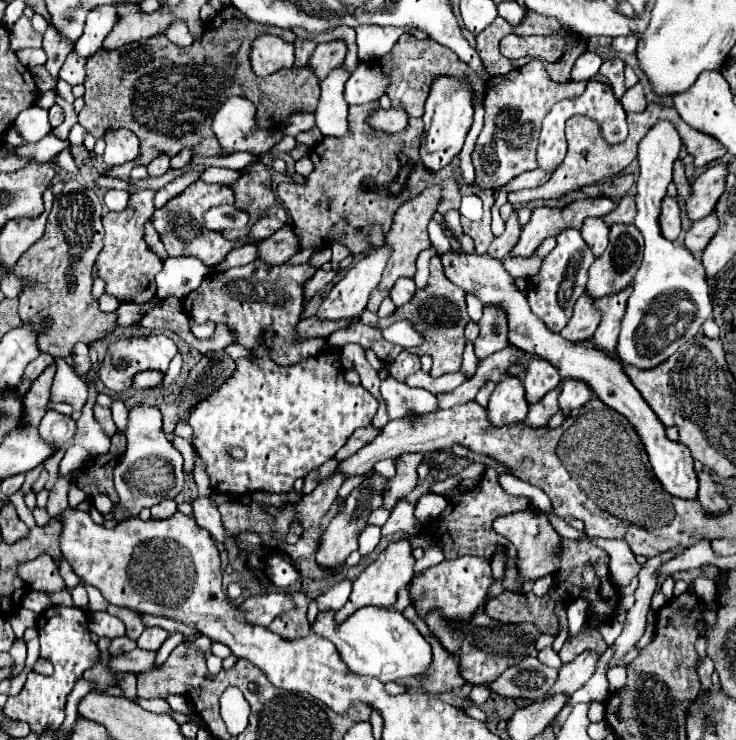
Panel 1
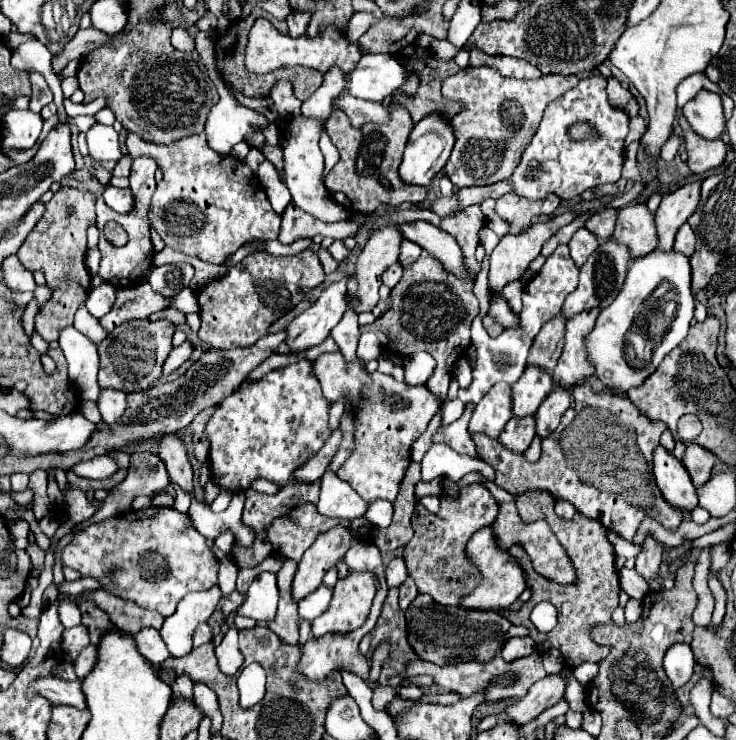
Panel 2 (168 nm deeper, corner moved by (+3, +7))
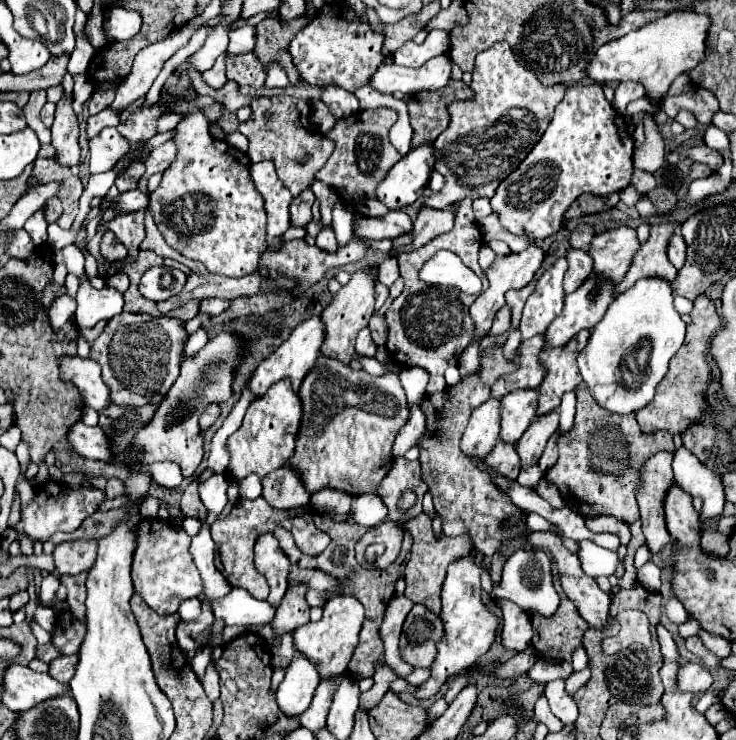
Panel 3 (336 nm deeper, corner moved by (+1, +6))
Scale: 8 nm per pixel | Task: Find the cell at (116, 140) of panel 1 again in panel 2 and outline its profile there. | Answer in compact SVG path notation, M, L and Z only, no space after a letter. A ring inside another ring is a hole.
M129 133L127 149L131 157L141 157L141 155L155 157L157 165L163 171L163 179L151 199L149 221L151 221L151 227L161 235L167 247L177 249L185 255L195 255L207 263L223 265L229 255L233 255L241 245L249 241L277 239L281 217L271 209L271 203L265 191L261 189L255 173L233 155L223 155L223 153L219 155L217 151L209 149L205 141L205 133L183 137L181 141L175 141L173 145L157 145L137 137L135 133Z

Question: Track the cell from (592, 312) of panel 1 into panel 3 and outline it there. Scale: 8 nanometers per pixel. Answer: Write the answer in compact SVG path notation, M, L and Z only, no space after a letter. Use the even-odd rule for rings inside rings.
M537 334L537 336L529 338L527 342L523 342L521 368L515 374L503 376L499 380L499 384L491 386L491 396L501 398L501 396L509 394L511 390L517 390L517 388L539 388L539 384L543 382L543 378L547 374L547 368L539 362L539 354L547 346L547 340L543 336L545 334Z

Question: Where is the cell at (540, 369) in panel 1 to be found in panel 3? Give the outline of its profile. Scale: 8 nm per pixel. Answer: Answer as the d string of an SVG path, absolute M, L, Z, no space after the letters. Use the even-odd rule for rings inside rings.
M535 388L529 390L513 390L501 400L501 438L505 442L515 444L523 432L529 428L533 418L537 416L537 400L539 392Z

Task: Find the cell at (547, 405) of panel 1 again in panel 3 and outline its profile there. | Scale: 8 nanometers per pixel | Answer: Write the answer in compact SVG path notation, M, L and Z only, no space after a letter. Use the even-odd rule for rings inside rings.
M499 440L497 446L491 450L491 454L485 456L485 462L491 464L493 468L497 468L507 478L517 478L519 476L519 468L521 468L519 462L521 460L519 460L515 444Z

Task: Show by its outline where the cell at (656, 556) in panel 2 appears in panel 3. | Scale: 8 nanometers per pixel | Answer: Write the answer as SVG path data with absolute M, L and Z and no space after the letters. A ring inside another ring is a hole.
M657 452L643 466L641 488L637 502L641 510L641 524L645 546L651 554L657 554L670 542L666 527L663 498L673 482L673 452Z

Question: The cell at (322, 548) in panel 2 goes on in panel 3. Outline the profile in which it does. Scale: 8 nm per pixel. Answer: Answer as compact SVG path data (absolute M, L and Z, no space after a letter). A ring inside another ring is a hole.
M305 582L295 584L287 590L283 602L277 608L275 620L271 622L271 626L275 628L275 634L285 634L291 632L303 624L309 622L309 610L311 606L305 600L305 592L309 590L309 586Z

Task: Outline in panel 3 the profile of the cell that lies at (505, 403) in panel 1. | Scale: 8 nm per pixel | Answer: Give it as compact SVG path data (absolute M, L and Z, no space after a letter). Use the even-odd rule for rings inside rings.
M489 398L477 410L473 410L471 420L465 428L461 438L461 450L471 458L485 458L495 442L499 440L499 414L501 414L501 400Z

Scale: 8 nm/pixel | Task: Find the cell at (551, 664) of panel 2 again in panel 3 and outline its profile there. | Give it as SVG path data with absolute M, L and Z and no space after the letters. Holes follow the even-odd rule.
M553 680L547 682L545 686L545 696L549 700L549 706L553 714L563 722L563 724L573 724L577 720L577 704L575 700L565 692L563 680Z

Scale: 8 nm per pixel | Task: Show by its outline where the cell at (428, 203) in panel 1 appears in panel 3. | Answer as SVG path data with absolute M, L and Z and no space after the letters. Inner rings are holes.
M369 264L357 270L349 284L343 286L331 300L331 304L323 310L323 322L327 326L327 338L323 342L323 354L329 358L339 358L341 362L351 362L355 354L355 338L361 328L369 324L369 318L375 312L375 284L379 276L379 264Z

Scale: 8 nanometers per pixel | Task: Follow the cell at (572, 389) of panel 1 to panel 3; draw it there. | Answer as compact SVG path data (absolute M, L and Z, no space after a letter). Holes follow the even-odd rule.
M553 410L551 414L537 416L531 426L525 430L521 440L517 442L517 450L521 456L521 466L527 466L541 458L547 440L557 432L559 428L559 412Z

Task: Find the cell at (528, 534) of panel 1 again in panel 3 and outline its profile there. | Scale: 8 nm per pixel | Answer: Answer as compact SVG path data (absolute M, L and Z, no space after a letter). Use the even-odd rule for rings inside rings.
M475 554L455 560L447 570L447 578L443 584L443 610L441 610L441 618L445 624L445 638L437 646L437 658L431 664L431 678L415 692L415 696L421 700L427 700L433 694L437 694L449 676L467 670L479 656L483 656L489 650L489 646L495 640L501 620L489 610L489 606L481 598L483 570L487 568L475 562Z

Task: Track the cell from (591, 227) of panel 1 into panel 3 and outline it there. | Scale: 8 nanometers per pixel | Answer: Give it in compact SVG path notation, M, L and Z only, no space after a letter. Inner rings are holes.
M571 248L569 254L567 254L567 262L569 262L569 270L567 270L563 282L565 282L565 290L573 292L583 284L587 274L591 274L593 258L591 258L591 254L587 250Z

